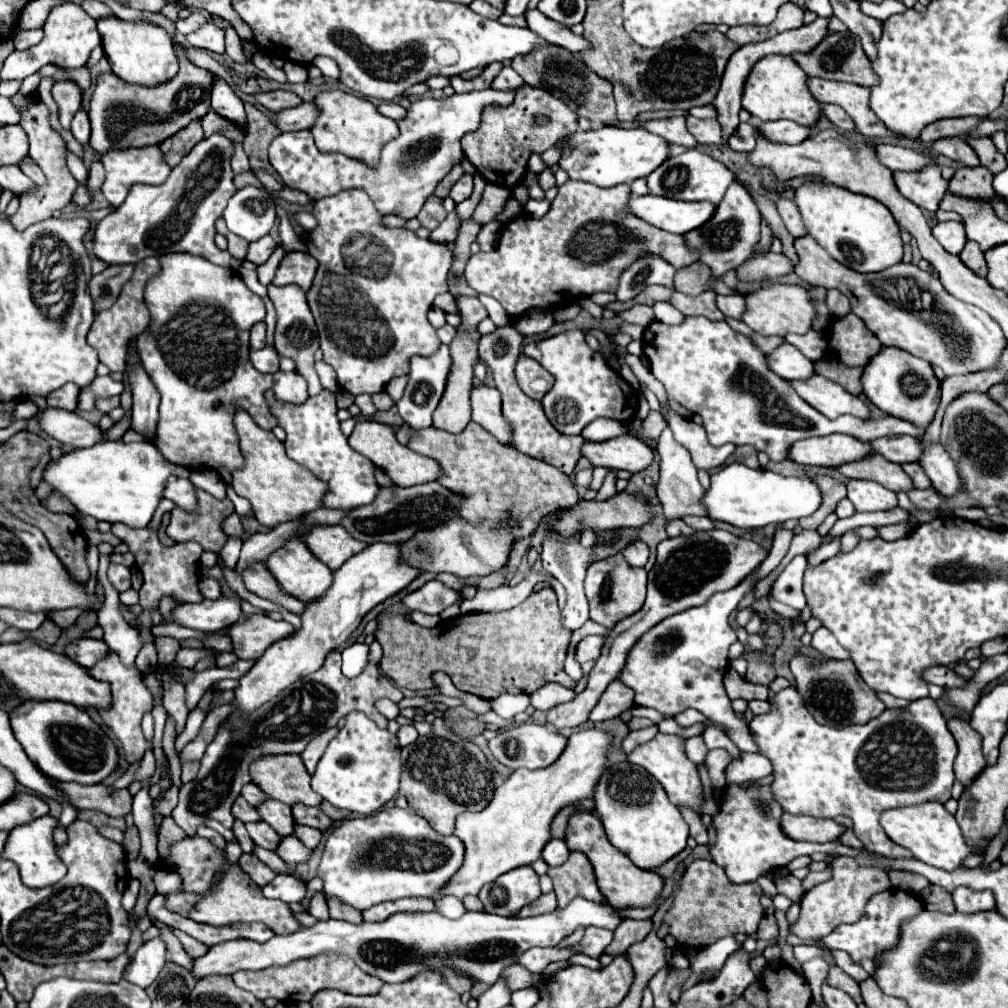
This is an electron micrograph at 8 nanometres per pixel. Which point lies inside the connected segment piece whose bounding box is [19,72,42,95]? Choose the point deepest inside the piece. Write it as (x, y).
(31, 83)

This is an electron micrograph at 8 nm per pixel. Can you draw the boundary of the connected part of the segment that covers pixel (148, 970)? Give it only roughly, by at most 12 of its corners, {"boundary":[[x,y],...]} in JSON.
{"boundary":[[161,937],[145,941],[127,969],[127,981],[149,987],[165,965]]}

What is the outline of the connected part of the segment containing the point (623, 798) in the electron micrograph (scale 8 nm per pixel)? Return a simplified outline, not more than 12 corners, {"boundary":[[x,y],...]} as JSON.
{"boundary":[[629,761],[595,787],[609,841],[655,871],[687,845],[681,811]]}

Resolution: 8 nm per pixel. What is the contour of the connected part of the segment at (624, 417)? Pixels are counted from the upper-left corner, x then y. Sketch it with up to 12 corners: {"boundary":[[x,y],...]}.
{"boundary":[[583,331],[527,343],[555,377],[541,403],[559,433],[629,423],[637,393]]}

